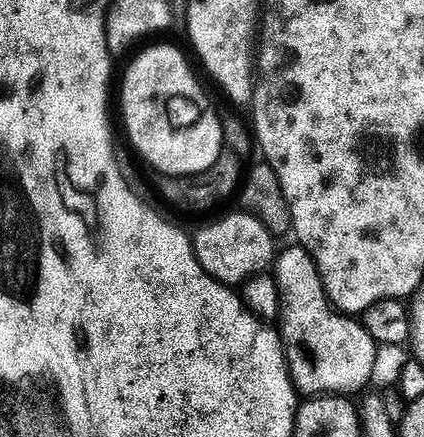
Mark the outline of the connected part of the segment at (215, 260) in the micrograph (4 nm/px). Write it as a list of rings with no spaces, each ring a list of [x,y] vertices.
[[[251,212],[243,213],[246,214],[231,214],[228,218],[219,218],[193,234],[195,255],[201,268],[205,268],[209,276],[222,282],[224,286],[232,288],[242,287],[244,282],[257,274],[268,273],[277,258],[277,242],[267,230],[266,224]]]

